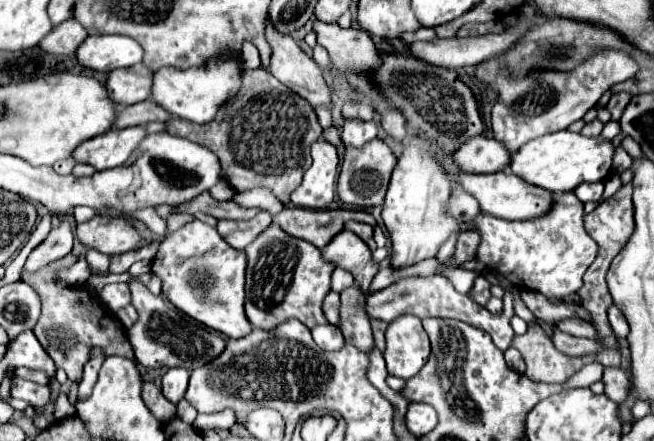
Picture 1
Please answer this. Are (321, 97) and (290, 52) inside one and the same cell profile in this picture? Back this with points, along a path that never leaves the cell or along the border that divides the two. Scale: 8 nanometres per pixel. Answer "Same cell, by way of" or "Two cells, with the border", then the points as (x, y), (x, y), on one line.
Same cell, by way of (322, 96)

